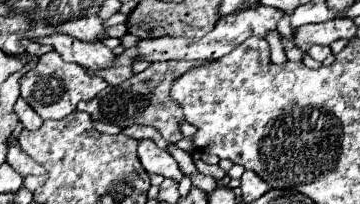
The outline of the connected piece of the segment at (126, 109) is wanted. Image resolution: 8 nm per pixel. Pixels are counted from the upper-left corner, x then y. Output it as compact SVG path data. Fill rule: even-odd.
M187 60L155 62L147 70L135 74L131 80L125 80L123 84L119 84L117 88L109 86L107 90L101 92L101 96L97 96L89 102L79 102L77 110L87 112L93 120L117 124L117 126L123 126L123 128L131 126L131 124L153 126L163 134L163 138L169 144L173 144L173 142L183 138L183 134L179 130L179 122L183 120L183 114L181 114L181 108L169 98L169 86L171 86L173 78L179 78L185 70L189 70L193 66L199 66L199 64L205 64L205 62L203 60L201 62L187 62Z

